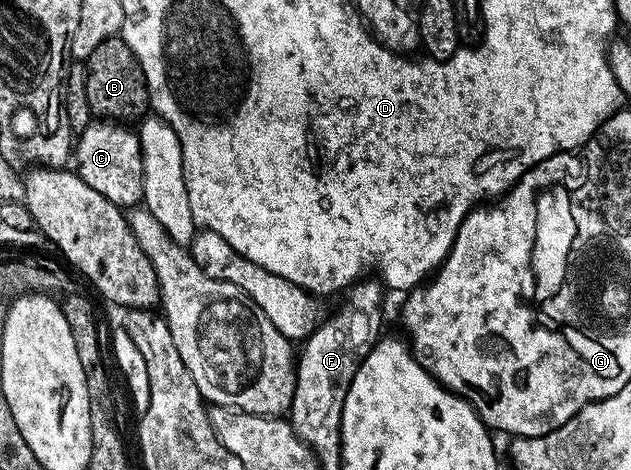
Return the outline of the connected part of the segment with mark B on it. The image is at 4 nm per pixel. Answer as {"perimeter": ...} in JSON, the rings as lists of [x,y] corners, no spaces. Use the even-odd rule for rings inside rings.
{"perimeter":[[[120,35],[107,38],[107,42],[99,42],[99,46],[91,50],[84,65],[87,74],[87,106],[94,117],[114,122],[133,122],[129,120],[136,121],[146,115],[150,107],[149,87],[131,46],[127,46]]]}

